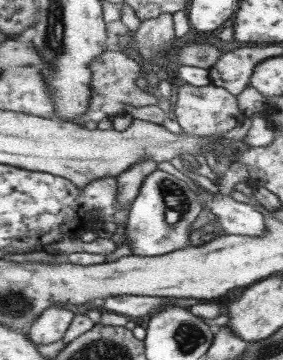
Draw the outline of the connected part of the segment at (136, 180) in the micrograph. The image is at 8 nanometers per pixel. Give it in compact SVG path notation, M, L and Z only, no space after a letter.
M152 160L138 161L124 173L116 176L118 181L118 205L131 205L139 193L144 178L157 169L158 163Z

